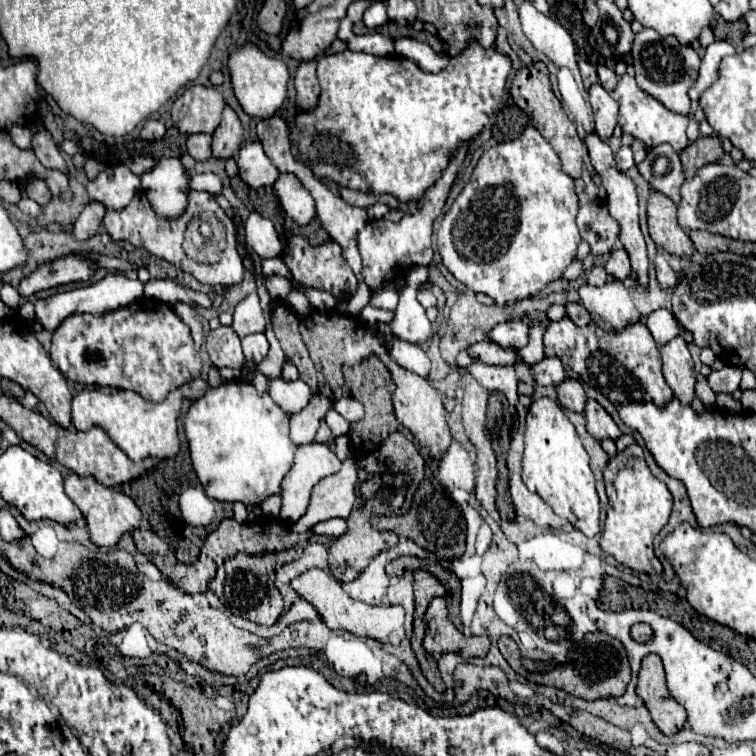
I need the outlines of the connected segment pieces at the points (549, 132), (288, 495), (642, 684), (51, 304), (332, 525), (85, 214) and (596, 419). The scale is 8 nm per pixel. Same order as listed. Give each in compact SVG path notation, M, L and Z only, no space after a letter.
M535 62L533 66L523 66L521 70L517 70L517 74L515 74L513 82L511 82L511 96L513 96L515 104L529 114L533 126L541 132L541 136L553 146L553 150L561 158L563 172L569 174L571 178L579 178L581 176L581 166L583 166L583 160L581 160L583 142L577 136L575 124L567 118L561 102L557 100L557 96L551 90L547 66L543 62Z
M315 442L299 446L295 452L295 464L281 482L283 506L279 518L287 524L295 524L305 514L313 486L339 468L341 460L329 446Z
M649 654L649 656L643 658L637 694L645 702L647 710L651 712L651 718L653 718L655 726L665 736L673 736L677 730L683 728L683 724L687 720L687 712L669 694L669 690L665 686L663 662L657 654Z
M107 274L103 280L99 280L99 282L91 284L91 286L75 288L75 290L69 290L69 292L61 292L61 294L37 300L35 302L35 314L37 314L37 320L43 324L43 328L49 330L49 332L53 332L71 314L89 312L89 314L101 316L105 312L129 306L131 302L135 302L141 296L143 296L143 284L139 280L129 280L125 274L117 274L117 276Z
M331 518L331 520L325 520L325 522L313 526L313 532L315 534L333 536L333 538L341 536L345 530L347 530L347 520L345 518Z
M99 202L87 204L85 210L79 214L77 222L73 224L73 236L75 236L77 240L81 240L81 242L87 240L87 238L91 238L91 236L95 236L97 228L99 228L101 222L103 222L105 212L107 212L107 208L105 208L103 204L99 204Z
M587 400L585 418L587 418L587 432L593 438L597 438L597 440L603 440L603 438L617 440L621 436L621 430L617 428L613 418L605 412L605 408L599 402Z

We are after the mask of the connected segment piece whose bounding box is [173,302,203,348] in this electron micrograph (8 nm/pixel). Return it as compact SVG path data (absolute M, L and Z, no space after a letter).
M185 302L173 304L173 312L191 328L195 348L199 348L203 344L203 328L201 328L201 322L199 322L199 314L189 304L185 304Z

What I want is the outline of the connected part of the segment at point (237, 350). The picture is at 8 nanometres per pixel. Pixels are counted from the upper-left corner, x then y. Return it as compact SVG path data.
M219 326L217 330L211 330L207 336L207 352L211 362L217 368L241 368L245 362L241 352L241 340L229 326Z

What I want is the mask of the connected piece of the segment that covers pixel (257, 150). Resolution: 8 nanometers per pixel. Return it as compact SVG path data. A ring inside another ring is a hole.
M251 142L245 144L239 152L237 158L239 166L239 176L245 184L251 188L263 188L263 186L273 186L273 182L279 176L279 170L273 166L273 162L265 156L261 142Z

